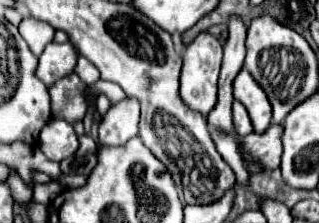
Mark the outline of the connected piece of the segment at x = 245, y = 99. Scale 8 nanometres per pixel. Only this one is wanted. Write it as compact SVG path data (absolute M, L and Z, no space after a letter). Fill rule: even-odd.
M242 69L234 79L234 99L238 99L250 113L256 133L262 133L270 127L272 121L270 101L262 87L252 79L252 75L246 69Z

